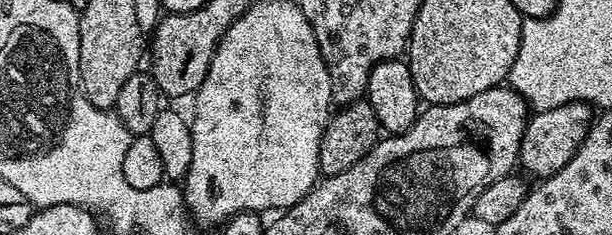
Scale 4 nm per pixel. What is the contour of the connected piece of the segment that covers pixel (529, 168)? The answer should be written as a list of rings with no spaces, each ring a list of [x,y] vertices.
[[[579,99],[568,105],[556,105],[556,109],[547,111],[534,111],[527,118],[524,137],[520,141],[518,163],[527,176],[535,175],[535,180],[547,179],[549,175],[556,174],[580,149],[590,131],[590,124],[596,118],[596,111],[589,103],[582,103]]]

